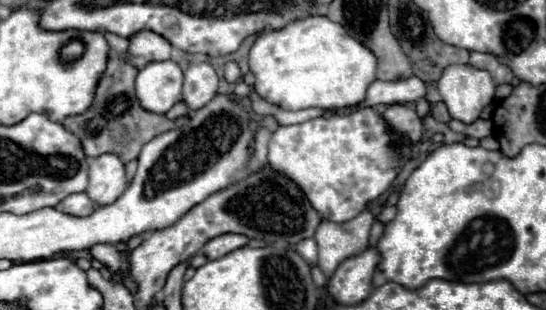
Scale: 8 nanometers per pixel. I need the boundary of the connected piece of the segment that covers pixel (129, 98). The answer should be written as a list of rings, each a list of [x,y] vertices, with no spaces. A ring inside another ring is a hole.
[[[110,59],[106,71],[102,73],[102,77],[98,81],[96,97],[94,97],[92,105],[88,107],[88,111],[84,111],[82,115],[76,115],[76,117],[66,117],[62,121],[62,125],[82,141],[84,153],[88,157],[98,157],[100,153],[114,153],[124,163],[134,161],[140,155],[140,149],[152,137],[156,137],[164,131],[170,131],[170,129],[178,129],[190,121],[188,117],[170,121],[164,115],[148,113],[146,109],[142,109],[136,99],[136,93],[134,93],[136,73],[138,73],[138,69],[132,67],[128,61]]]

